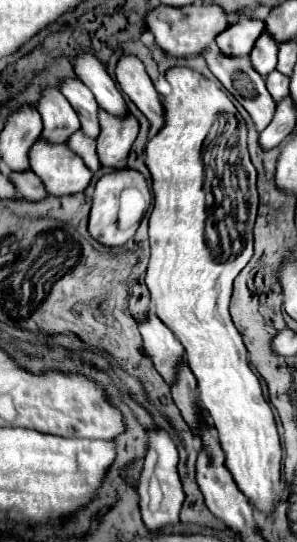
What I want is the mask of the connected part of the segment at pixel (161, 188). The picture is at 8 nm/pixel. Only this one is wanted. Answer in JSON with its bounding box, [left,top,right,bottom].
[145,67,281,519]

